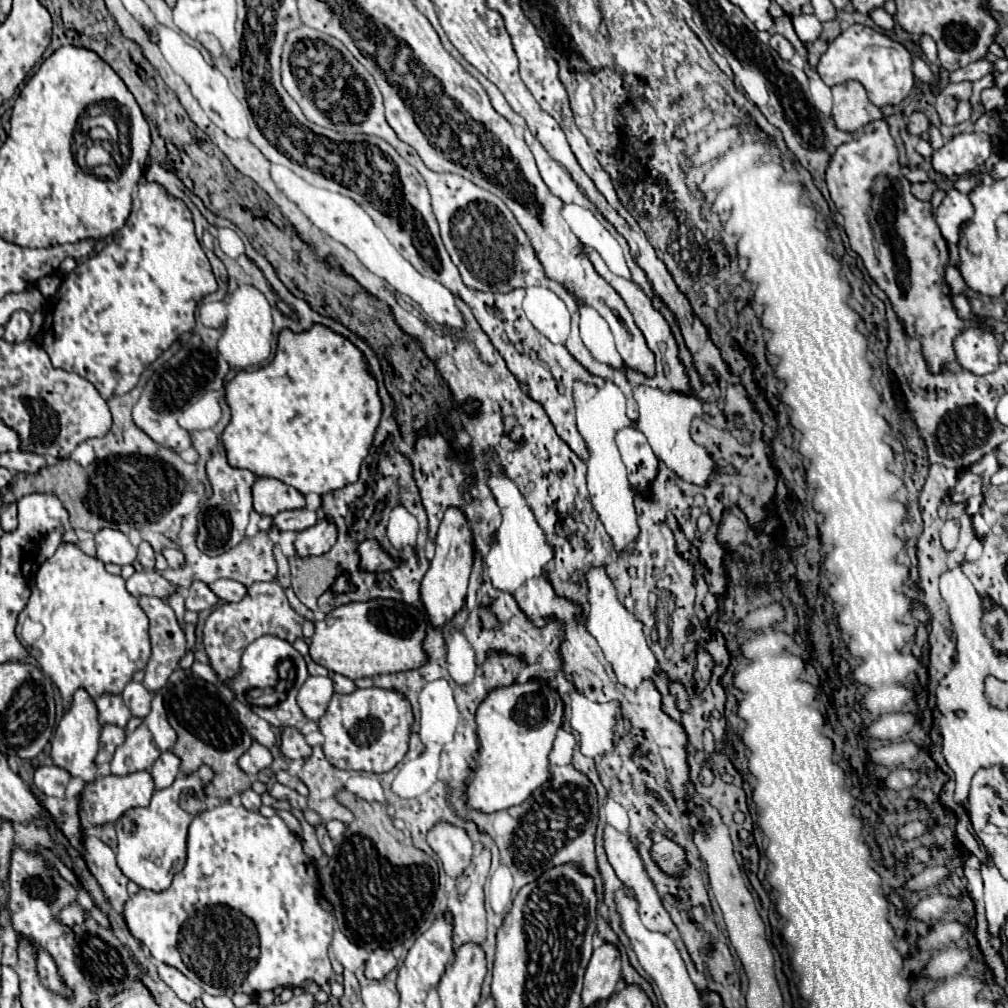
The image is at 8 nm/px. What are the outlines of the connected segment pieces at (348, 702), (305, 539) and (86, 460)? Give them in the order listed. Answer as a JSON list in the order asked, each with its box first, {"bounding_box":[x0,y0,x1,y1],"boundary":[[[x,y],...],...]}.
[{"bounding_box":[318,687,414,773],"boundary":[[[370,687],[356,689],[350,695],[334,693],[326,715],[318,721],[318,727],[326,737],[322,745],[324,755],[330,765],[344,771],[386,773],[404,759],[412,721],[414,717],[408,699],[396,691]]]},{"bounding_box":[294,519,336,557],"boundary":[[[322,519],[314,527],[300,531],[294,547],[298,557],[312,557],[312,555],[328,553],[334,543],[336,543],[336,527],[326,519]]]},{"bounding_box":[68,443,96,467],"boundary":[[[80,443],[80,445],[68,455],[68,459],[80,463],[82,467],[88,467],[90,463],[94,463],[96,457],[94,457],[94,451],[92,451],[92,447],[90,447],[88,443]]]}]

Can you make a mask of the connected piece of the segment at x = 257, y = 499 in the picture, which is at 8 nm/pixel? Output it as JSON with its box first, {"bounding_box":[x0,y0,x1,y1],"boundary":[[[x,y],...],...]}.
{"bounding_box":[252,477,306,517],"boundary":[[[264,477],[256,479],[252,495],[254,495],[254,511],[268,517],[274,517],[282,511],[306,507],[304,497],[294,487],[284,485],[278,479],[264,479]]]}

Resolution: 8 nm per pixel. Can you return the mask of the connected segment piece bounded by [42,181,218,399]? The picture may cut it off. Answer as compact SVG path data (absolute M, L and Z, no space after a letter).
M140 183L138 185L138 191L132 199L132 213L128 217L128 221L124 223L124 227L120 231L114 233L112 237L112 243L102 249L98 255L90 257L88 261L82 261L76 265L76 269L72 273L68 273L68 277L62 281L62 285L58 287L56 291L56 303L54 303L54 309L52 309L52 327L46 329L44 337L42 337L42 347L46 349L46 353L50 355L52 359L52 365L58 367L58 369L64 369L64 371L70 371L70 373L76 373L84 379L88 379L96 389L98 393L104 397L104 399L110 399L112 395L124 395L128 393L130 389L136 387L142 371L154 363L182 333L188 333L194 329L194 309L196 309L196 303L206 295L206 293L214 293L218 287L216 287L216 279L212 275L212 269L210 269L210 263L208 263L208 257L204 255L196 235L194 235L194 223L190 219L190 211L188 207L180 201L180 199L174 199L166 193L166 189L158 183Z

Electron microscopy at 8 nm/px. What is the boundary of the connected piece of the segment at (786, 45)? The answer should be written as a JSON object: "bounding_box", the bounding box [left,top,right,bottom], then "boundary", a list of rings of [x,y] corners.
{"bounding_box":[770,33,794,61],"boundary":[[[774,33],[774,35],[770,37],[770,47],[772,47],[784,61],[790,61],[790,59],[794,57],[794,47],[792,47],[792,43],[790,43],[784,35],[780,35],[780,33]]]}

